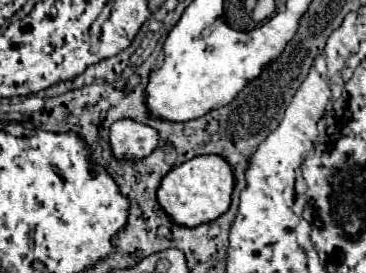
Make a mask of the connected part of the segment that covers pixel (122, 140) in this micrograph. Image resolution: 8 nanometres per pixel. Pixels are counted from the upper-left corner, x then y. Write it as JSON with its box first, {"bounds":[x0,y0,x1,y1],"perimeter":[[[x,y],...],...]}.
{"bounds":[109,119,157,161],"perimeter":[[[121,119],[109,129],[111,151],[119,161],[141,161],[157,147],[157,141],[157,131],[131,119]]]}

